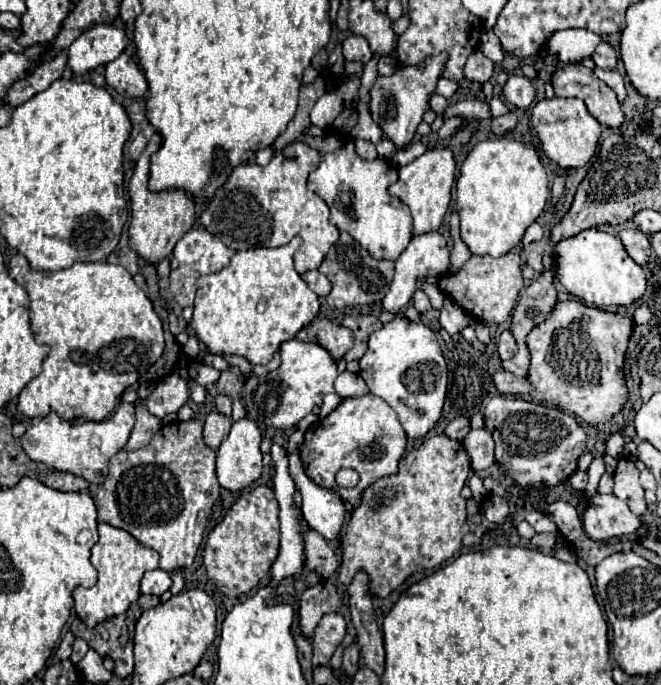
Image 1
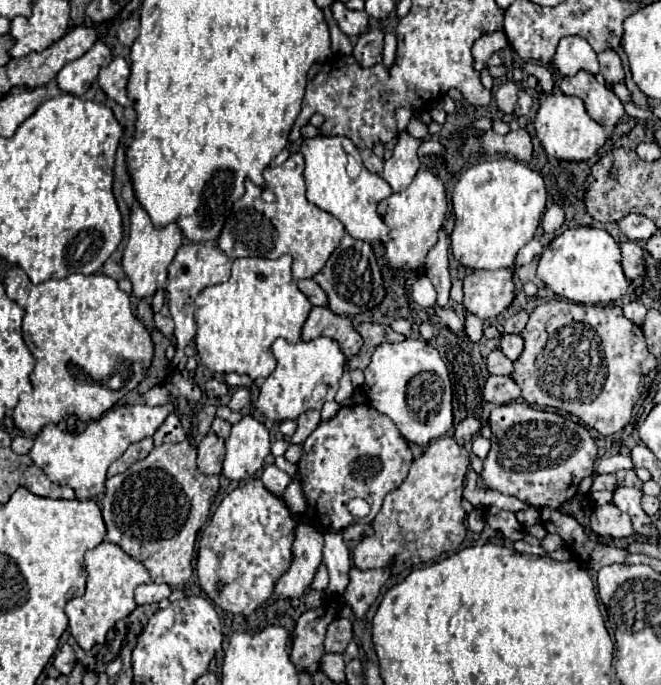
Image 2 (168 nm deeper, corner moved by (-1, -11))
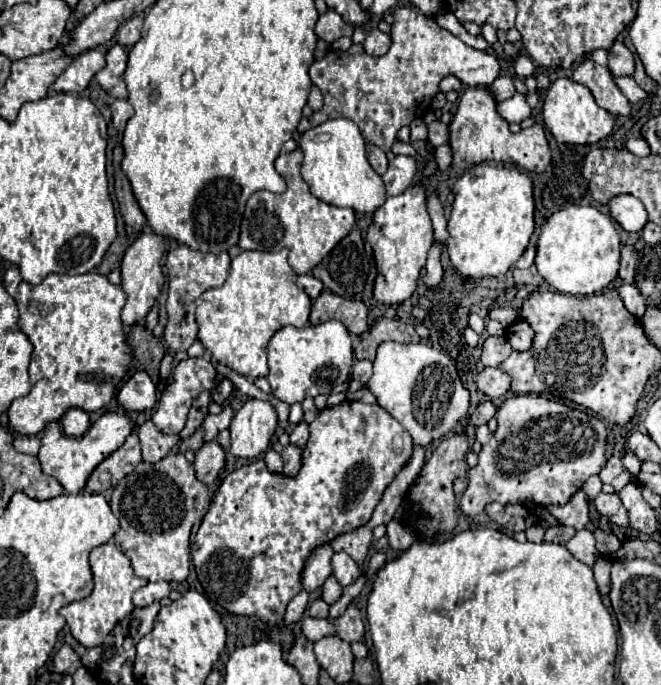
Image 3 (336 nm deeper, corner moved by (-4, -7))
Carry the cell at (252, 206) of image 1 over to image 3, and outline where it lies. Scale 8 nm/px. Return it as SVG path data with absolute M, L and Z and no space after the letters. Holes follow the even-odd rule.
M294 149L292 153L280 155L276 159L276 171L284 177L288 189L282 195L274 195L270 191L256 191L250 195L244 211L244 219L240 225L240 249L254 251L280 251L288 247L290 265L298 275L310 273L354 227L354 211L332 207L320 199L316 199L308 185L300 175L302 151Z

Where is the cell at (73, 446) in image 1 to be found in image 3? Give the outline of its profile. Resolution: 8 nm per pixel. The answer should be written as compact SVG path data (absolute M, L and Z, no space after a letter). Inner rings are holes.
M110 411L110 413L104 413L80 437L68 437L68 435L64 435L60 423L52 421L52 423L48 423L48 427L46 427L44 435L42 435L42 447L40 447L40 453L38 453L42 471L46 475L56 477L60 481L60 485L66 489L66 493L78 495L86 487L86 481L90 479L92 471L108 455L112 455L116 449L120 449L124 445L126 437L130 433L134 433L136 429L138 429L138 425L132 421L132 417L130 417L128 411Z

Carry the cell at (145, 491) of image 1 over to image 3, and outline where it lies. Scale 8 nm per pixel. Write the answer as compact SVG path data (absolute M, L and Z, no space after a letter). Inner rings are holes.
M172 451L158 463L142 461L132 473L128 473L112 491L110 509L120 521L120 529L114 535L116 547L130 557L132 569L138 577L148 581L186 581L190 573L190 531L196 521L204 517L210 505L210 491L206 483L200 483L194 473L194 465L186 461L184 453Z

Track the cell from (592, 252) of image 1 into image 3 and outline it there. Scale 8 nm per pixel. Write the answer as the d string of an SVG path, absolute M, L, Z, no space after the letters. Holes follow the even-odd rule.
M572 205L568 209L562 209L548 217L548 221L542 225L540 239L538 239L538 253L536 253L536 267L538 273L560 293L566 295L594 295L600 293L604 287L608 287L616 277L620 269L620 235L608 215L602 215L592 205Z

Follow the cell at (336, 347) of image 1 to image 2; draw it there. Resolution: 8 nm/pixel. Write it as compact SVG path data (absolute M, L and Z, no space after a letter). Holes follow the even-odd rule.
M313 307L303 325L303 341L315 339L317 335L329 335L337 339L347 357L357 355L363 345L363 339L353 327L351 319L347 315L335 315L329 307Z

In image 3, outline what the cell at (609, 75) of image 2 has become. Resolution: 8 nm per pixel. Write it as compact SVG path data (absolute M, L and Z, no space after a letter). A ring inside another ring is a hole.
M620 41L614 43L614 47L608 51L608 69L614 77L632 75L634 73L634 57L628 51L628 47Z

